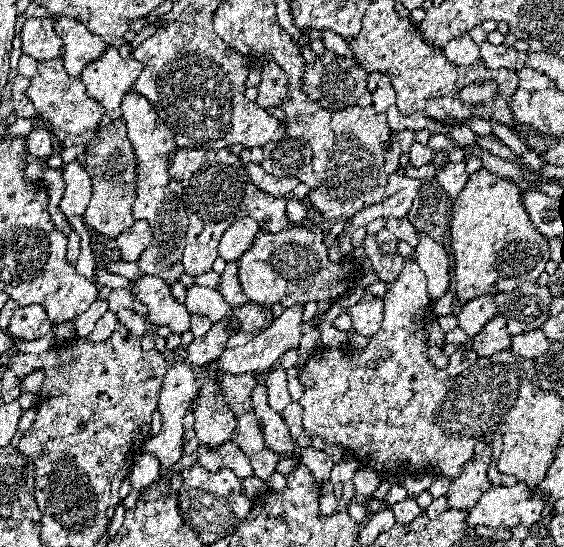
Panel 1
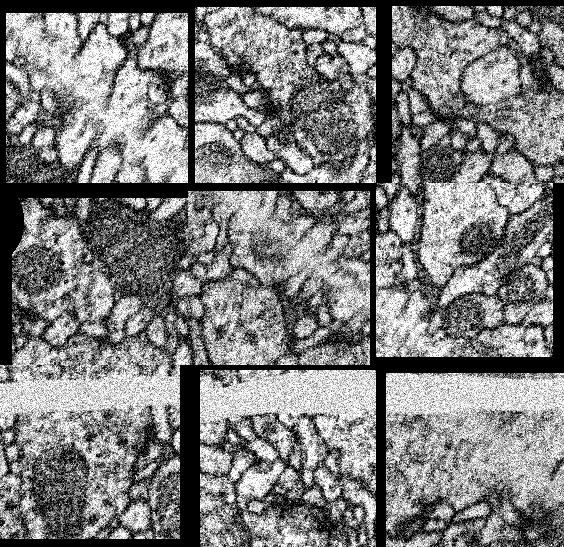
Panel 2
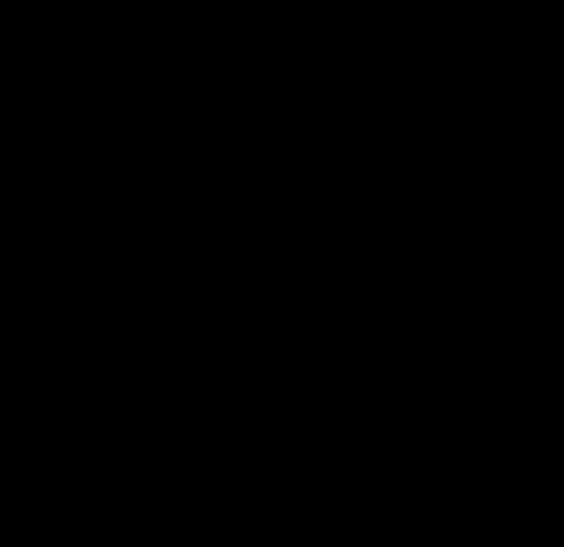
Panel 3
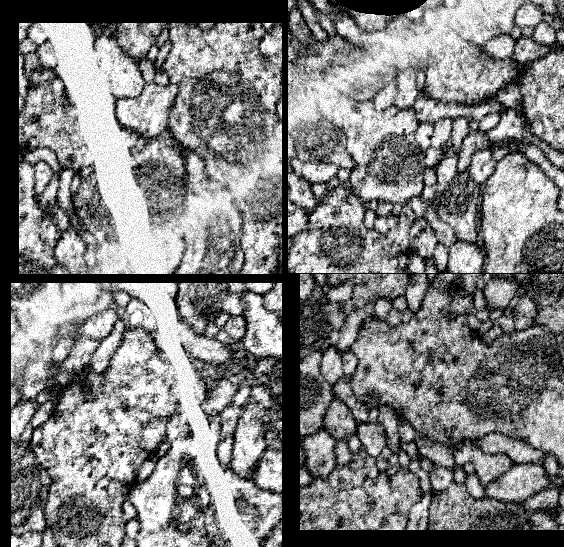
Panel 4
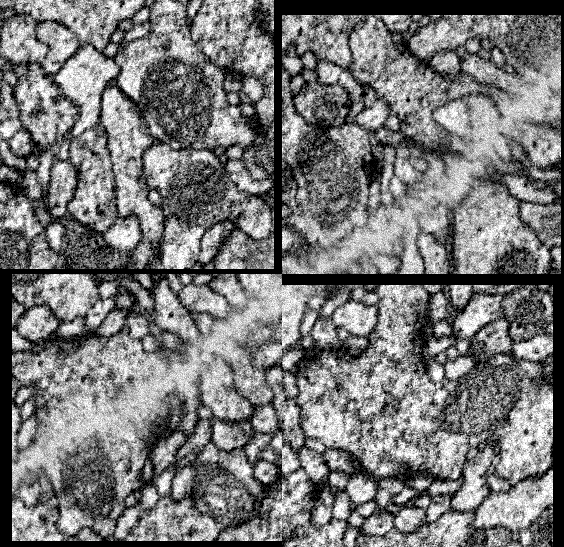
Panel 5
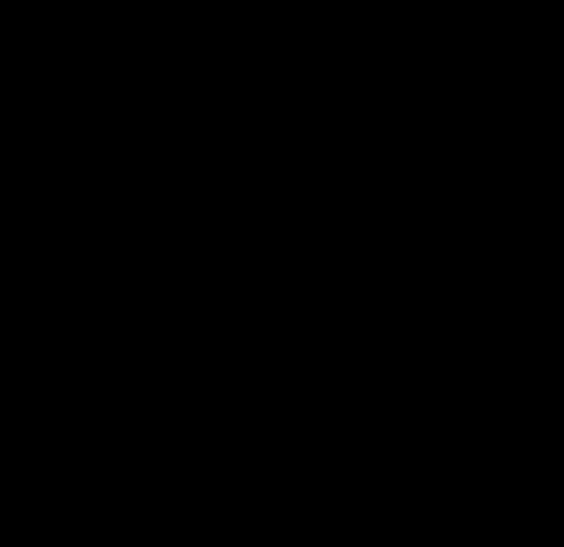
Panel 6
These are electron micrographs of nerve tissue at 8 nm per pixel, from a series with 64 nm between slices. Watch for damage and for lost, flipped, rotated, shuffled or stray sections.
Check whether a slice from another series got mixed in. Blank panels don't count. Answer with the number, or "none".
none

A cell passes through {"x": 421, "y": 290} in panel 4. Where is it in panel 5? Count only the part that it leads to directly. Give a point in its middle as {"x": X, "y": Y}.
{"x": 360, "y": 319}

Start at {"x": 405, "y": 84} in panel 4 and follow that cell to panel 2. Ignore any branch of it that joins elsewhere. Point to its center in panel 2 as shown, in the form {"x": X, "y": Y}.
{"x": 399, "y": 67}

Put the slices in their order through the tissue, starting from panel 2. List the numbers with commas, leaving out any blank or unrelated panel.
2, 5, 1, 4

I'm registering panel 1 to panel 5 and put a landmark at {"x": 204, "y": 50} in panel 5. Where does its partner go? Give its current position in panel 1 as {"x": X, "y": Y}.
{"x": 222, "y": 48}

